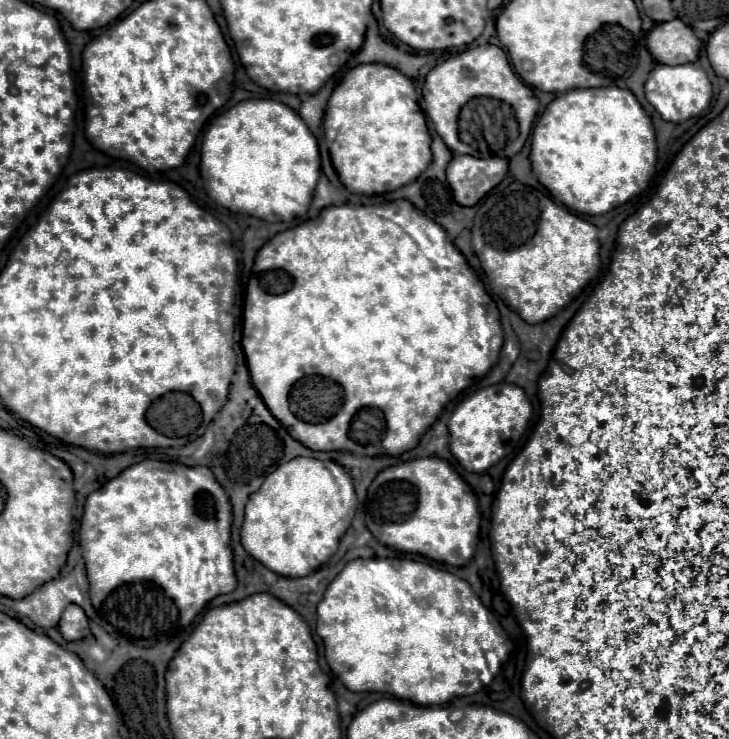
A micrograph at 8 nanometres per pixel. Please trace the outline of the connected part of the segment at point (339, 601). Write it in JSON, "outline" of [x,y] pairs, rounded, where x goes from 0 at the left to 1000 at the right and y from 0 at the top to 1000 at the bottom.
{"outline":[[[557,755],[480,759],[450,792],[436,816],[433,857],[444,865],[453,905],[480,935],[532,935],[571,954],[604,954],[623,940],[658,935],[679,917],[686,897],[690,900],[708,877],[678,829],[647,800],[645,789],[612,771]]]}

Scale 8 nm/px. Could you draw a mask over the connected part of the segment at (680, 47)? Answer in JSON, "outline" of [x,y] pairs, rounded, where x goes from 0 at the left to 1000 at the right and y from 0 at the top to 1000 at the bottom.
{"outline":[[[930,26],[903,31],[889,45],[886,55],[894,77],[911,88],[952,85],[957,80],[957,69],[963,61],[952,42]]]}

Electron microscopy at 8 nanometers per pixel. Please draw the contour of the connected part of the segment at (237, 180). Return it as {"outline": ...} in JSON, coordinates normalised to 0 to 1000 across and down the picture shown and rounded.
{"outline":[[[340,134],[288,164],[277,191],[274,237],[280,242],[283,261],[299,277],[324,288],[332,286],[348,291],[362,299],[401,299],[422,288],[439,237],[436,194],[422,169],[395,142],[376,134]]]}

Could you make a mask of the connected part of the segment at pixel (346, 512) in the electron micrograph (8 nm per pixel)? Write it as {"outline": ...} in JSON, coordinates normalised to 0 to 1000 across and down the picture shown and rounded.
{"outline":[[[406,618],[373,637],[359,654],[359,659],[343,670],[329,727],[335,743],[370,773],[387,781],[417,781],[433,773],[461,748],[466,727],[480,713],[486,694],[488,664],[483,659],[480,643],[472,637],[469,629],[458,624],[439,624],[431,618]]]}

